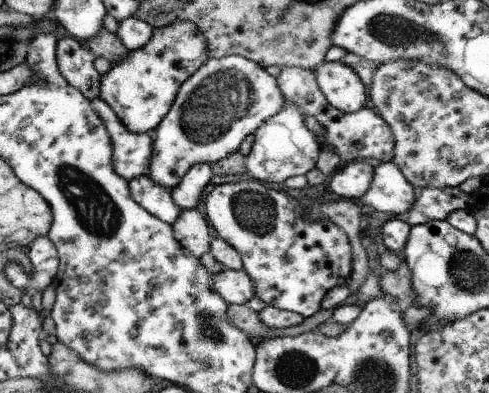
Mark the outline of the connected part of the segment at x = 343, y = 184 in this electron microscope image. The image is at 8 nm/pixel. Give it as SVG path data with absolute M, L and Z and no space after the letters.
M355 161L343 165L335 171L330 182L330 188L341 198L360 199L371 186L374 168L366 163Z

